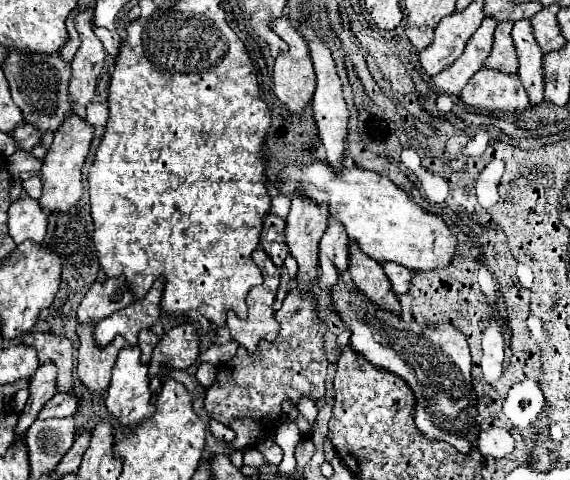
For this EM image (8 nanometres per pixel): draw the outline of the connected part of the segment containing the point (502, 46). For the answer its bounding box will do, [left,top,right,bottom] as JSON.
[484,21,518,73]

